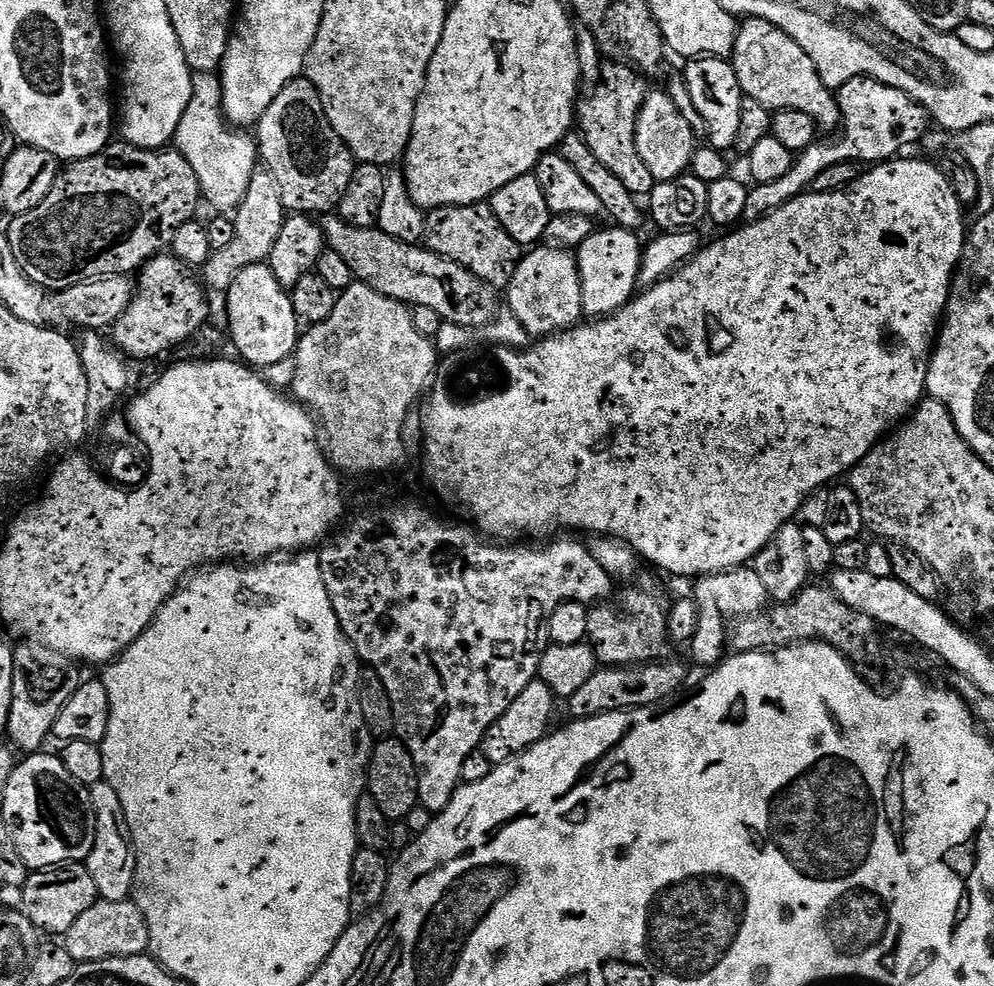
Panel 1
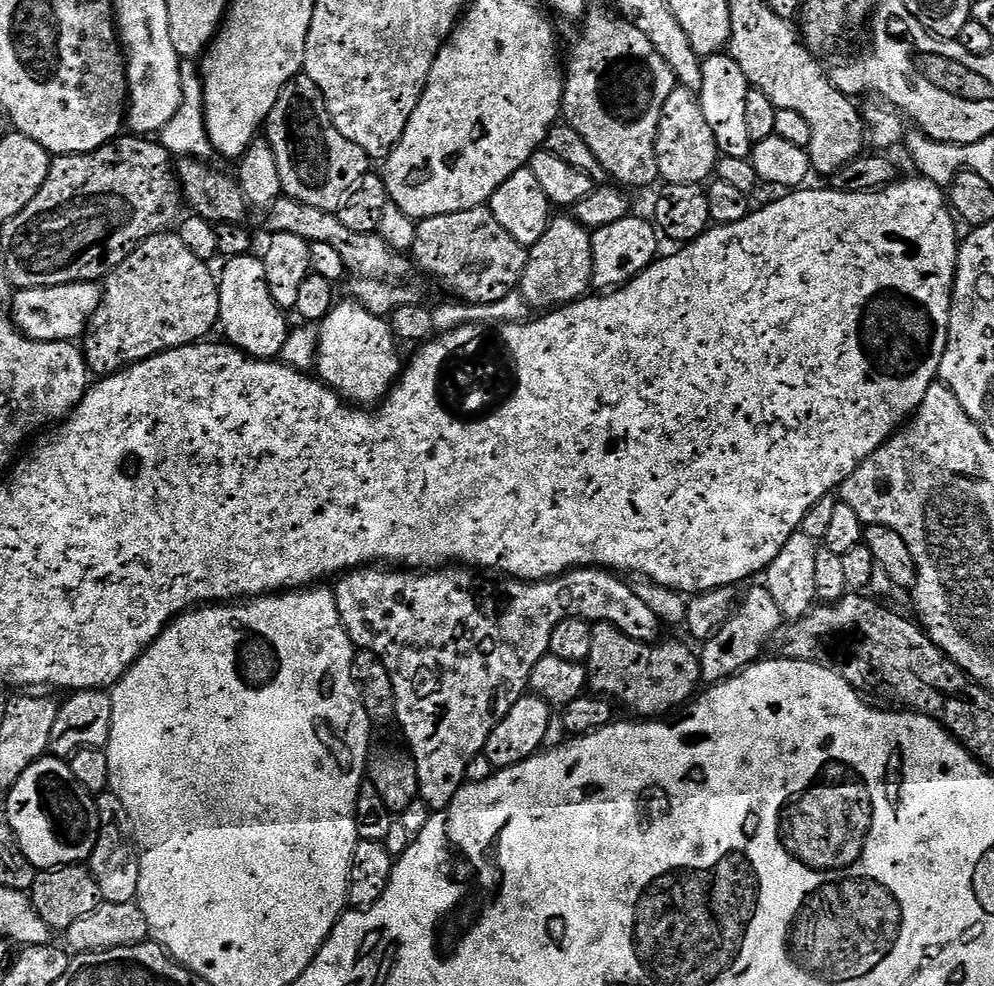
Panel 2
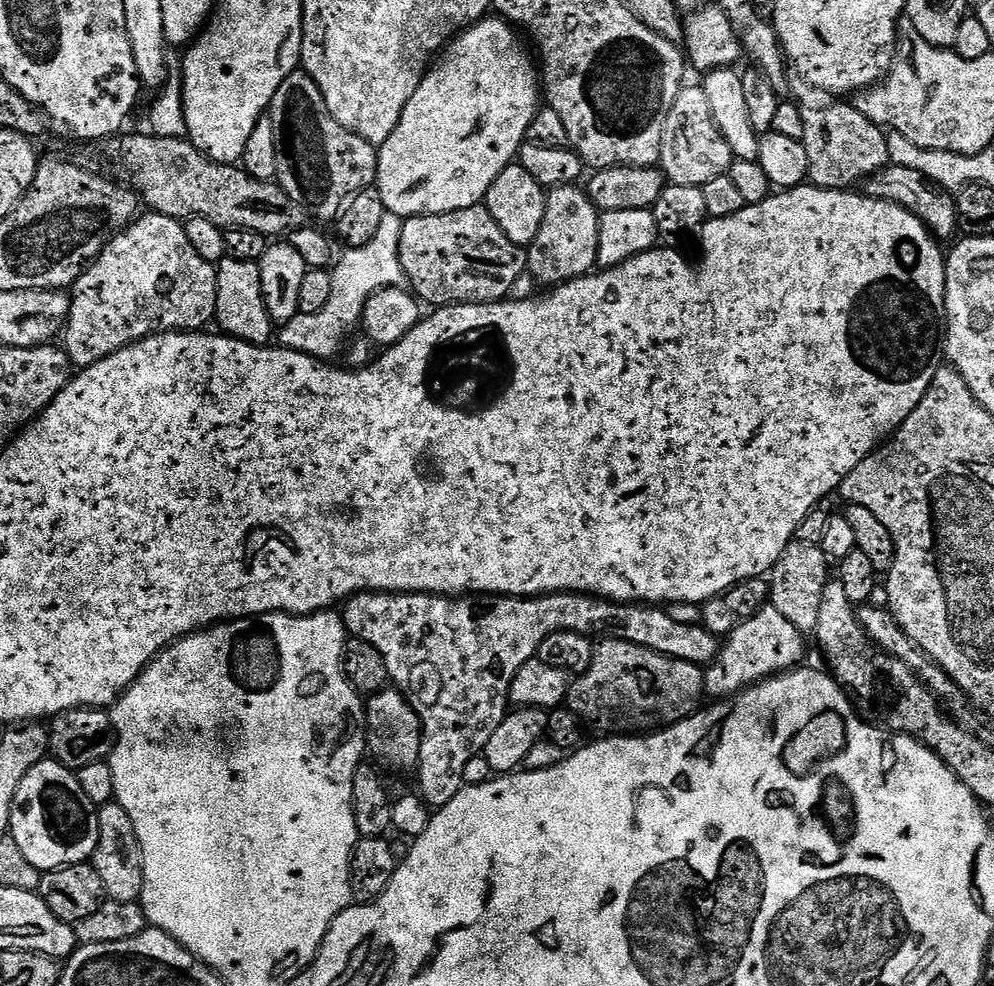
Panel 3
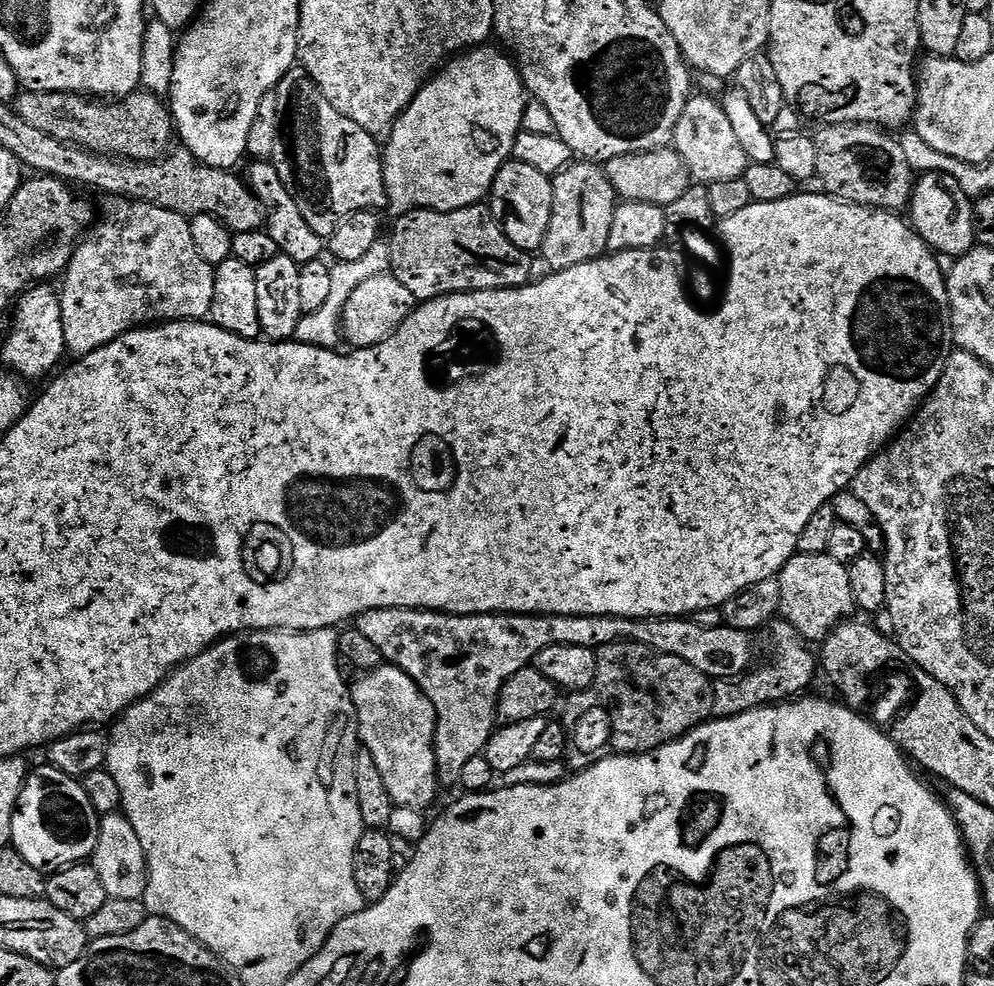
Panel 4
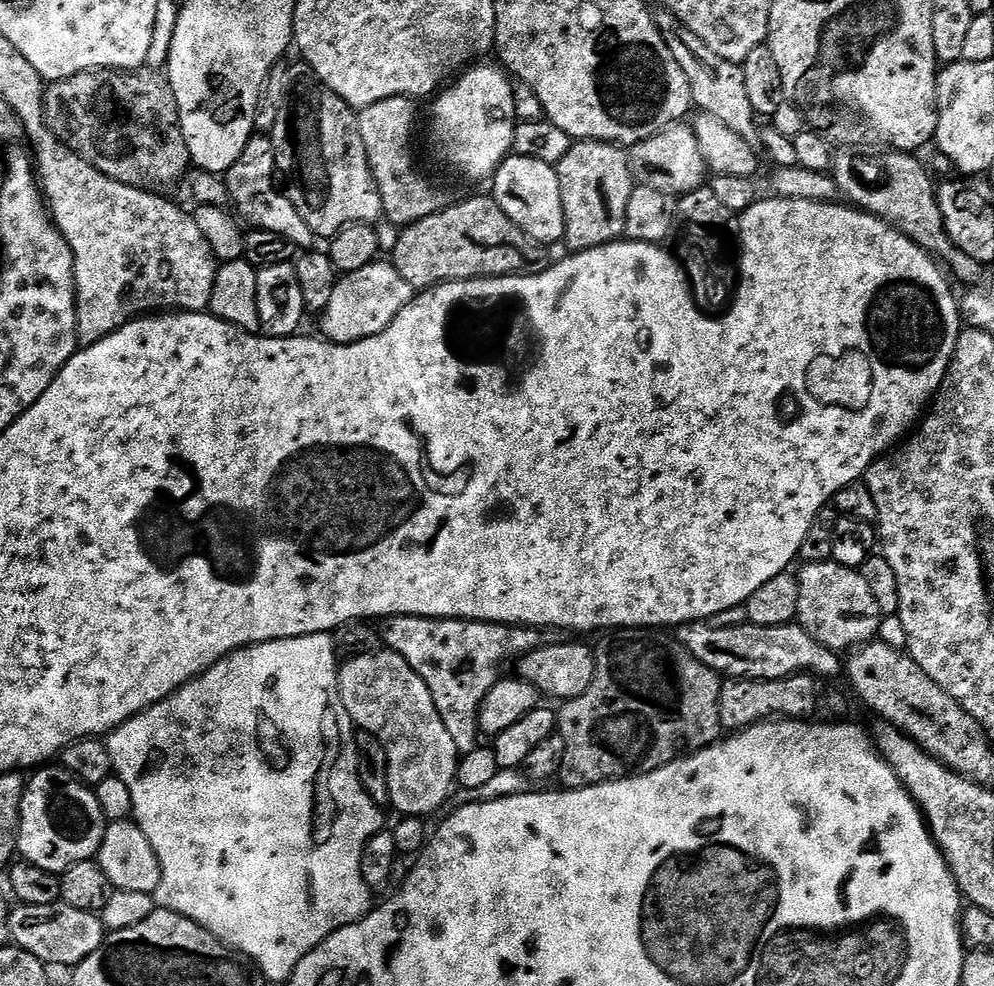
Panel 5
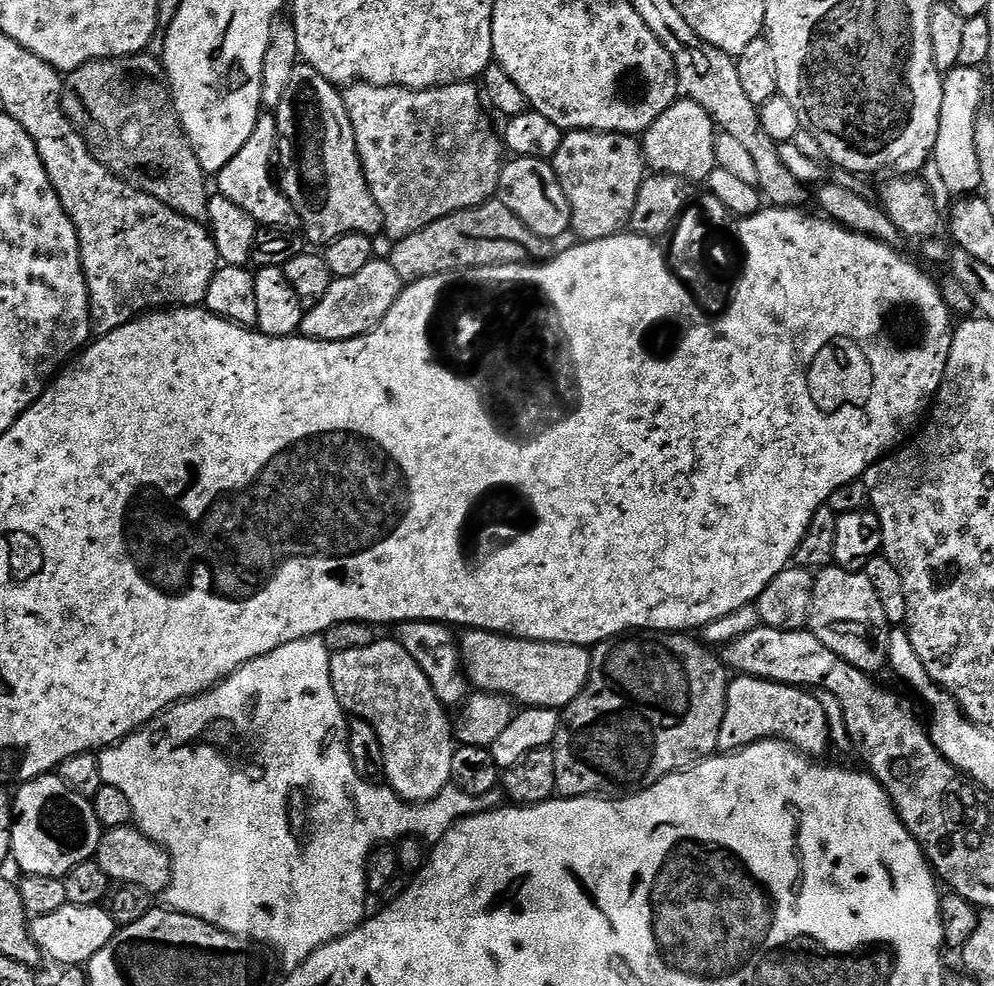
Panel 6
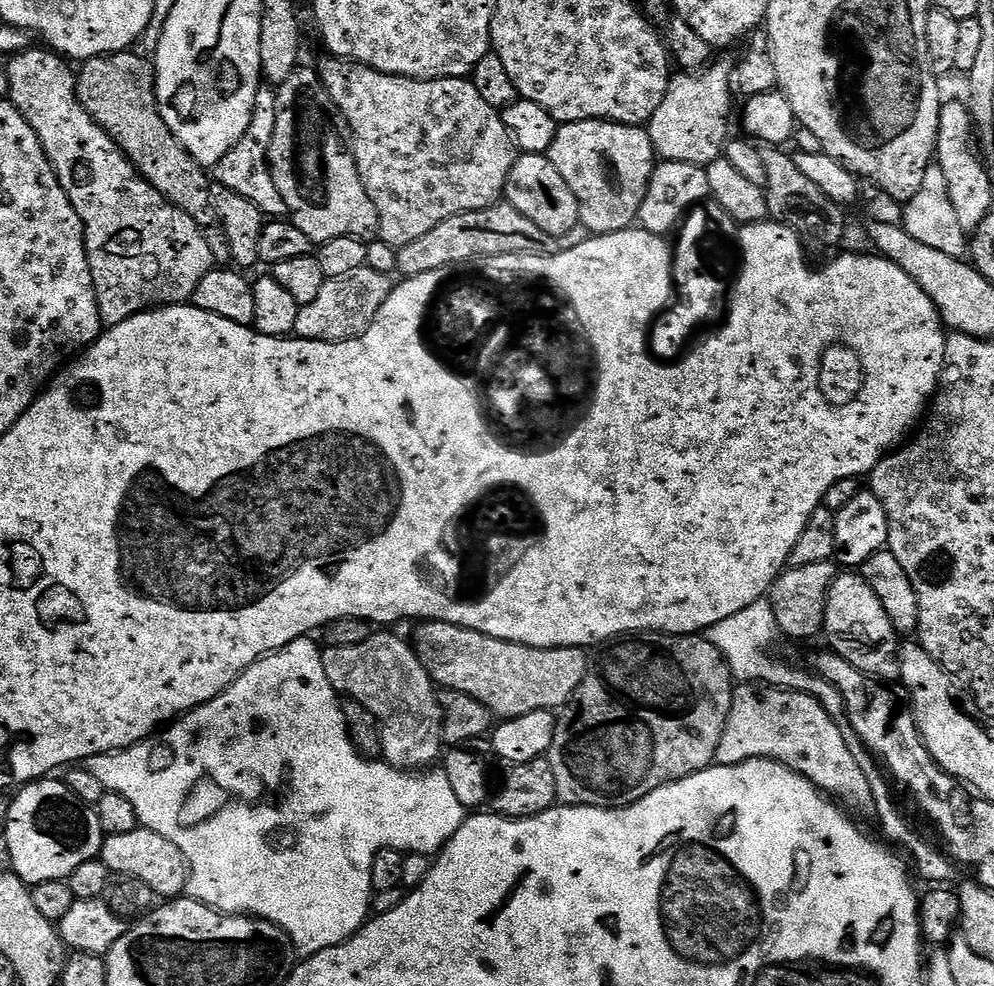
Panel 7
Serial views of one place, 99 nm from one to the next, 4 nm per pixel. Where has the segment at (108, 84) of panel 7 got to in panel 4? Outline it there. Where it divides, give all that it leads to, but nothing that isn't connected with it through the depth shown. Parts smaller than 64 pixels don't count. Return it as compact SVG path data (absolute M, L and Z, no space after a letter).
M137 90L123 98L105 102L100 98L89 98L79 92L30 92L21 91L14 101L14 111L30 126L50 134L62 142L74 142L83 148L97 152L99 156L119 156L121 159L152 161L163 159L171 149L170 142L175 139L175 121L169 105L150 92Z

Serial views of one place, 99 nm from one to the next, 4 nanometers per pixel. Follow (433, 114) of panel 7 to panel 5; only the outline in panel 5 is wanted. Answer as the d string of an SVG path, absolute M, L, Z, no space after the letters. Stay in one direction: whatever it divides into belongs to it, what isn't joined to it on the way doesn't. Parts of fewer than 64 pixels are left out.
M396 96L358 112L362 146L366 146L368 165L382 198L383 219L399 226L422 222L422 218L430 218L446 207L443 190L435 188L412 161L412 135L416 132L416 108L412 104L409 97Z

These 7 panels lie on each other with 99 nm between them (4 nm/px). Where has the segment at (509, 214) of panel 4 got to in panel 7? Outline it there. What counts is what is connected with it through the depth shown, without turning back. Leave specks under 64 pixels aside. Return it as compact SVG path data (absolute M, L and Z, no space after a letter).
M520 154L514 162L514 170L510 170L510 178L504 187L504 196L518 214L526 214L530 222L536 223L546 234L558 237L580 223L580 207L578 198L574 198L574 190L566 186L562 174L548 160L547 155Z

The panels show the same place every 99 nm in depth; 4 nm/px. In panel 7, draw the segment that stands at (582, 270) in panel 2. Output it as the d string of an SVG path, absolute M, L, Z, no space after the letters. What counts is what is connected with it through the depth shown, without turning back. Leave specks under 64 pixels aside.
M613 120L561 124L546 155L550 162L554 162L558 174L562 174L566 186L574 190L574 198L578 198L580 207L580 223L592 234L614 234L637 223L652 171L658 163L647 127L619 124Z

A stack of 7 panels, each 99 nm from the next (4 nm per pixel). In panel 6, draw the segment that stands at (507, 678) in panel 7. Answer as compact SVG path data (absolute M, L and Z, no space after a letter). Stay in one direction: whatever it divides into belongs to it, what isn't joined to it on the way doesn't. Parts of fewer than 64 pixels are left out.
M468 630L463 635L458 643L468 683L473 689L509 696L520 706L563 710L588 684L592 652L583 644L519 640L517 636L479 630Z

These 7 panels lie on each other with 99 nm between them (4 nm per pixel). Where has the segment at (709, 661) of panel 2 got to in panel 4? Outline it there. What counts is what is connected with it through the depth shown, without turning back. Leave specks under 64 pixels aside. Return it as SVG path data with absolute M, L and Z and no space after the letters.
M783 618L773 620L770 631L772 631L772 652L776 657L766 661L764 668L753 667L739 678L715 681L712 686L713 717L729 720L730 717L742 714L754 706L788 702L811 689L808 687L811 686L816 672L818 676L818 656L815 651L811 652L808 649L811 648L809 641L800 636L798 630L794 630L794 626L790 626Z

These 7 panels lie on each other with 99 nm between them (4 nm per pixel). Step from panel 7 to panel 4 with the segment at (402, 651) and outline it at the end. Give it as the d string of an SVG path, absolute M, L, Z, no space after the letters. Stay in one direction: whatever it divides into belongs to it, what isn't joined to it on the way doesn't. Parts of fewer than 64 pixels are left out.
M387 662L378 668L371 668L359 679L357 684L351 685L350 691L356 707L356 722L360 729L360 744L363 751L374 757L374 763L386 782L386 790L395 807L428 810L428 807L436 800L436 788L438 789L436 751L434 750L436 711L430 698L426 698L426 694L417 686L414 678L410 678L410 674Z

